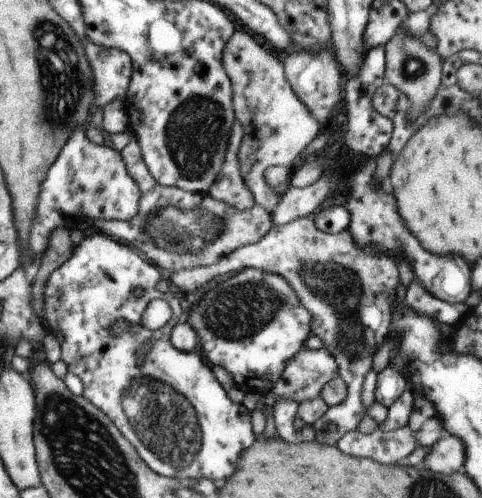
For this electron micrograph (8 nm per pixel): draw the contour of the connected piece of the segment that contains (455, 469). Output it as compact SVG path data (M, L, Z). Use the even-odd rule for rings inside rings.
M442 434L439 440L429 447L423 458L423 466L435 475L450 475L462 472L465 456L461 454L461 442L449 434Z

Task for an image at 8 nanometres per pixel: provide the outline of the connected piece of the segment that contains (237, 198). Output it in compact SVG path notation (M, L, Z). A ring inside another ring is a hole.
M233 122L231 134L227 138L221 170L206 194L213 196L213 200L221 201L243 212L243 210L249 210L255 202L247 190L246 182L243 182L243 178L239 176L239 162L237 162L239 144L241 144L241 126L239 122Z

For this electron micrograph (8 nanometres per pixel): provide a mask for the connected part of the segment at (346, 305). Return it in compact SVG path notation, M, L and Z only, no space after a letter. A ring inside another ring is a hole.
M307 215L297 218L293 222L288 222L285 226L272 226L263 239L238 248L231 255L225 256L224 259L220 259L219 262L211 266L173 271L169 274L168 279L172 283L173 290L179 296L183 296L192 291L196 293L201 286L215 276L243 271L244 268L261 268L263 272L275 272L279 276L283 276L296 290L300 304L312 313L312 334L319 336L323 342L323 348L334 354L339 368L338 374L345 382L347 396L341 404L328 408L325 414L311 426L317 442L335 444L343 434L357 428L357 423L365 413L362 401L364 376L371 370L373 354L383 343L389 326L392 324L392 315L396 308L394 290L400 282L400 274L395 261L389 260L389 257L386 257L385 253L379 252L379 250L357 248L352 233L347 232L347 230L343 230L339 234L321 232L315 223L315 217Z

